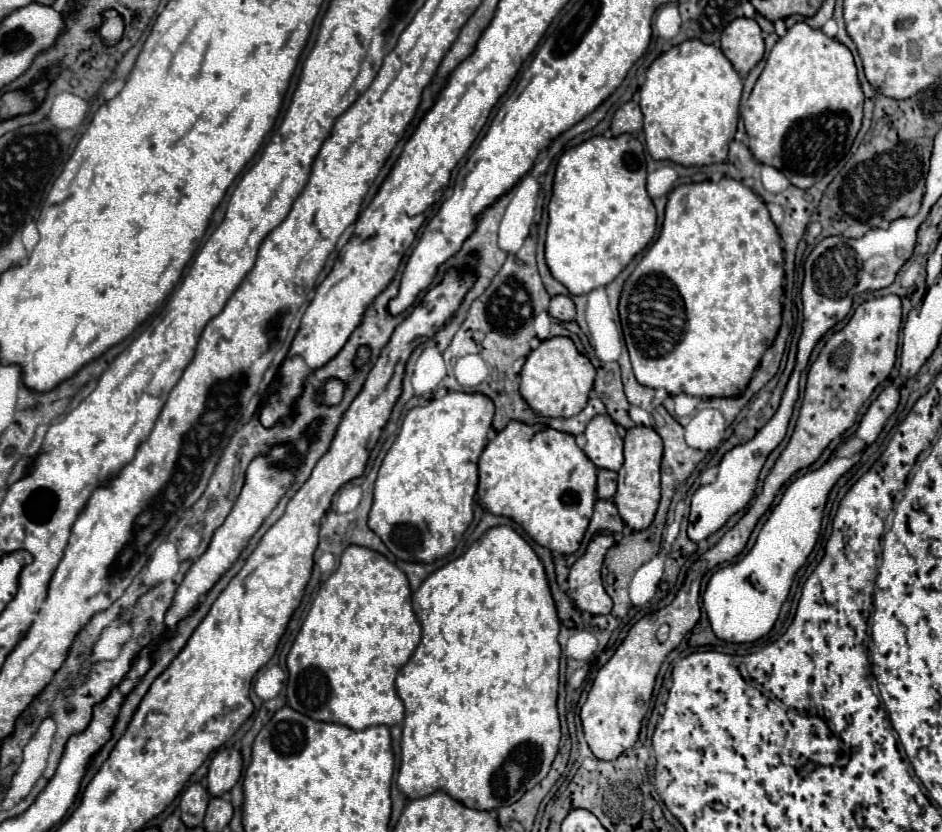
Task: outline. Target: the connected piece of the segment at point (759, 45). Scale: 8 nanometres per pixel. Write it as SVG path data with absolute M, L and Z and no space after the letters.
M734 19L720 39L720 49L734 69L744 77L764 55L764 39L754 19Z

